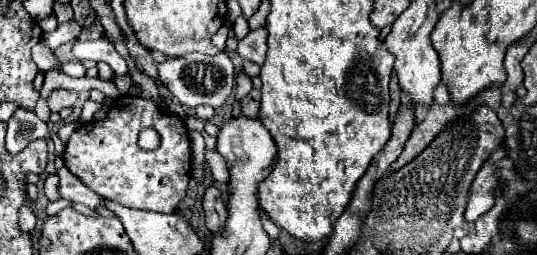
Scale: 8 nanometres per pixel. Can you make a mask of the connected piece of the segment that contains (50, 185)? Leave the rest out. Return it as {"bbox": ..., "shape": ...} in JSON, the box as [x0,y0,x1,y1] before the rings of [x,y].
{"bbox":[45,173,59,201],"shape":[[[53,173],[53,175],[47,175],[47,179],[45,179],[45,195],[47,195],[47,199],[49,201],[55,201],[55,199],[59,199],[59,195],[57,195],[57,175]]]}

